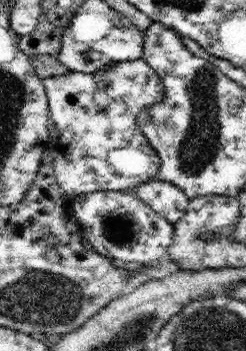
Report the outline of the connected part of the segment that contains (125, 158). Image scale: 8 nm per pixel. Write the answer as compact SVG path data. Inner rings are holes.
M143 58L118 62L92 74L70 71L43 81L50 120L60 132L52 154L54 177L67 195L74 198L101 190L121 190L130 193L140 183L157 178L160 168L159 154L138 128L136 117L144 107L160 101L165 90L160 77Z

